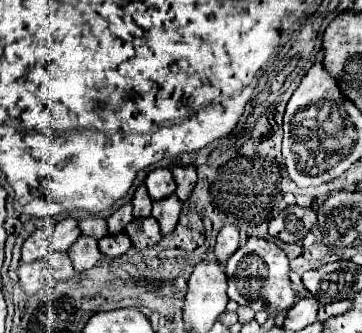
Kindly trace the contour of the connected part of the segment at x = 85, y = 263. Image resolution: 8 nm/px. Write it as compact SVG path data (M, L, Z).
M79 237L79 241L73 243L73 247L67 251L67 255L71 257L73 269L77 273L91 269L101 259L101 251L97 247L97 241L93 241L89 237Z

